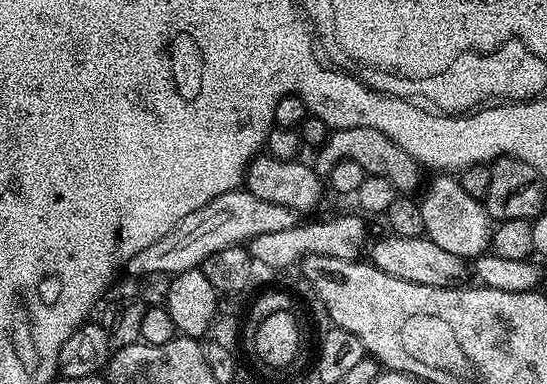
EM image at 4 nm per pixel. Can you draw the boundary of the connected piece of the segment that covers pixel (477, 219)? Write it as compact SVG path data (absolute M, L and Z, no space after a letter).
M435 175L428 183L428 193L421 197L419 206L421 215L425 219L425 235L441 251L449 251L464 259L480 257L488 252L491 244L493 222L487 215L484 202L480 198L469 195L465 187L451 175Z

